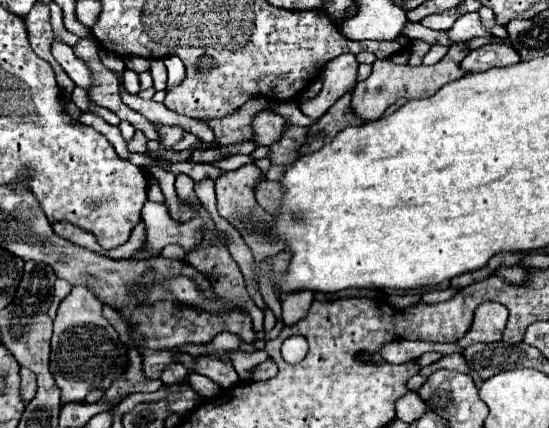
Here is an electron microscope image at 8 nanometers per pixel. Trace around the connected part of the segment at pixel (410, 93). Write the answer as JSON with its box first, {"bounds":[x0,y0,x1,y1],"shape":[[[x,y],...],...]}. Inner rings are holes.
{"bounds":[351,44,467,120],"shape":[[[453,44],[449,48],[449,54],[443,56],[441,62],[433,64],[433,66],[399,66],[395,62],[387,60],[375,60],[373,64],[373,72],[367,80],[359,82],[357,88],[353,90],[353,100],[351,100],[351,110],[357,114],[357,118],[361,120],[377,120],[393,102],[397,102],[399,98],[429,98],[431,94],[435,94],[441,86],[459,80],[459,76],[463,76],[465,72],[459,68],[459,62],[467,56],[467,48],[465,44]]]}

